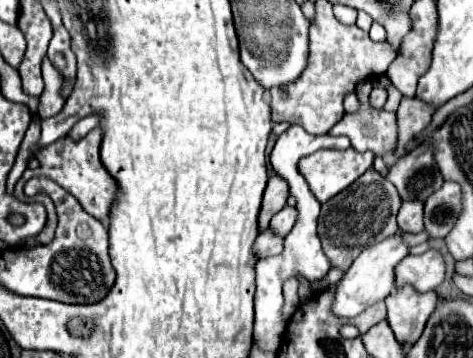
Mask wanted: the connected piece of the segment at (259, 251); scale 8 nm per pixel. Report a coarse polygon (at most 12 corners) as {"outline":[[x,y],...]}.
{"outline":[[263,230],[253,244],[257,258],[281,254],[283,238]]}

